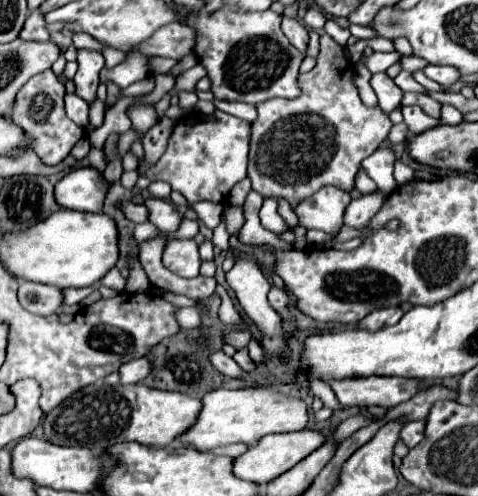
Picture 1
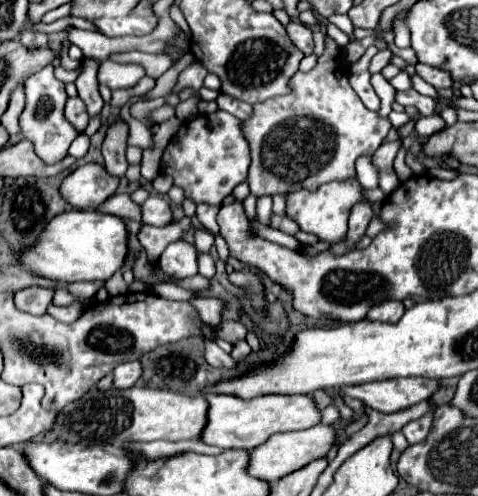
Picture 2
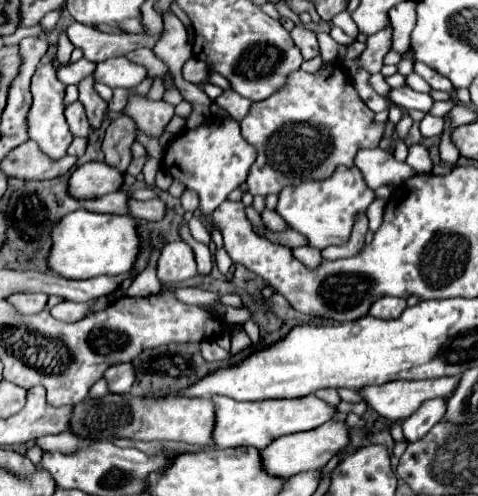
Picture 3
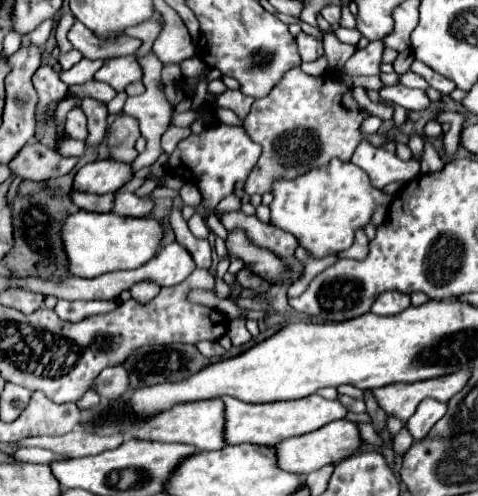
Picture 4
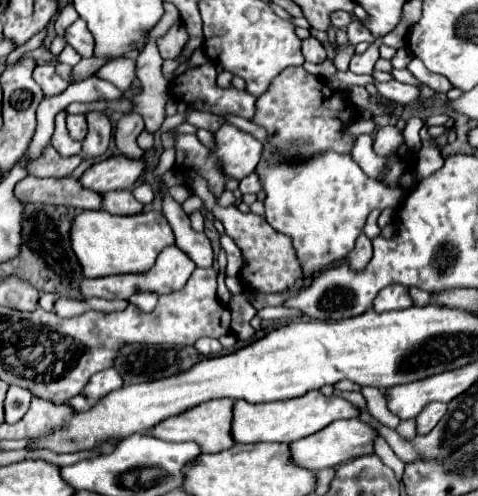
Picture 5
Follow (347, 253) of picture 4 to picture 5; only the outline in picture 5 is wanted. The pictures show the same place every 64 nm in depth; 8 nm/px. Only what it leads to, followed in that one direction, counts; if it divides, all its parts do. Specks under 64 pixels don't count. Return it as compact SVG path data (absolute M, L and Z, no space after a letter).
M362 234L356 240L356 248L348 254L348 264L350 264L352 270L360 272L360 270L364 270L368 266L370 258L372 258L372 240Z

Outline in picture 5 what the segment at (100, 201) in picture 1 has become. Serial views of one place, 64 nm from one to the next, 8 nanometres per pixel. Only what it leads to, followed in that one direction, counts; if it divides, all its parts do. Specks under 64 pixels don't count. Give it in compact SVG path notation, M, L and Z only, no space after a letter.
M110 156L102 162L92 164L80 178L84 188L104 194L108 190L132 188L144 172L144 160L132 160L128 156Z

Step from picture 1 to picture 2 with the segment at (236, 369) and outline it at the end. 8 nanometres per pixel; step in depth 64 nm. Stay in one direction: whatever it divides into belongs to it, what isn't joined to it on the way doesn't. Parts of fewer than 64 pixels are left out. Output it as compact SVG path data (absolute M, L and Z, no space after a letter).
M206 340L204 358L214 368L234 368L236 366L236 362L230 358L230 354L226 354L214 340Z

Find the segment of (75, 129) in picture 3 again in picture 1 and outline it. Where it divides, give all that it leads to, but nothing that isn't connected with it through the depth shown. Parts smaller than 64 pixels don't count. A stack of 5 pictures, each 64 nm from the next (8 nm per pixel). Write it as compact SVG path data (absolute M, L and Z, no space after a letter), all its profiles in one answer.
M66 94L66 116L78 124L80 128L88 126L88 104L84 104L84 100L80 100L80 96L76 94Z

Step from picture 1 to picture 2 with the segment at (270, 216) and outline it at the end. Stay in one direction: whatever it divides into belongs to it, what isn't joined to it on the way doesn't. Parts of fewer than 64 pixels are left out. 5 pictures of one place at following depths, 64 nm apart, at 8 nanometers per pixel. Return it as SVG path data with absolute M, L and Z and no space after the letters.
M270 196L258 198L258 202L256 202L256 216L258 216L258 220L262 224L268 224L270 214L272 214L272 198Z

